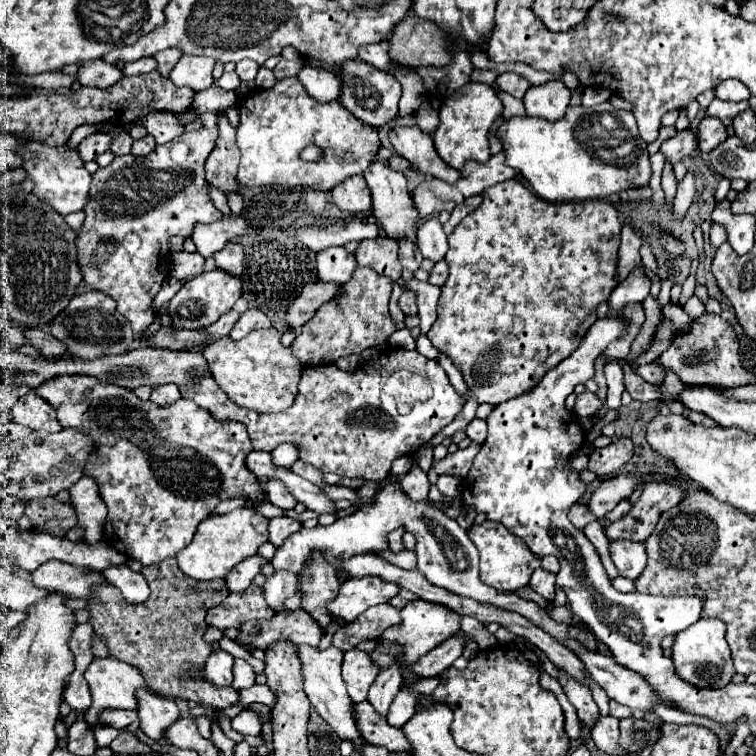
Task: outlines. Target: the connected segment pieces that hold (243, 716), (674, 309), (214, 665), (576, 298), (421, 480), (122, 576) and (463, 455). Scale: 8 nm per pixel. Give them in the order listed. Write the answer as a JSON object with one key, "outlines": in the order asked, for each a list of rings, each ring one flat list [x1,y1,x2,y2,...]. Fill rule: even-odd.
{"outlines":[[[241,711,241,713,231,721,231,727,233,727,235,731,239,731,241,735,259,737,259,733,261,733,261,721,259,721,259,717,257,717,253,711]],[[667,303,667,305,663,307,663,315,665,315,665,319,673,321,673,325,677,327,677,333,689,333,691,319,687,317,687,313,685,313,679,305,671,305,671,303]],[[215,647,213,649,213,655,207,657,207,663,205,663,205,677,217,685,217,687,229,687,233,683,233,673,231,673,231,667,233,667,233,657]],[[509,179,503,183,497,183,483,191,483,203,463,219,455,227,455,231,449,235,449,251,445,255,445,261,449,265,449,277,447,283,441,287,441,297,437,305,437,321,429,329,427,337,433,343,435,349,439,349,443,355,447,355,453,365,463,373,463,379,471,391,471,395,479,403,489,403,489,405,499,405,503,401,513,399,515,395,523,395,543,379,543,375,551,369,557,367,575,347,579,347,583,335,591,327,591,323,597,321,595,309,601,301,605,301,611,291,617,287,617,249,619,249,619,233,621,233,623,223,619,221,619,213,612,203,603,199,593,199,585,201,572,201,551,203,545,199,539,199,529,187,525,187,521,181]],[[415,467,407,475,403,475,399,487,403,487,407,497,411,497,415,501,423,501,423,499,427,499,427,491,429,491,427,473,423,473,419,467]],[[115,565,103,571,109,585,115,585,129,603,143,603,149,597,149,585,141,573,131,571,127,565]],[[471,443,467,449,459,449,457,453,449,453,445,459,441,461,435,461,435,471,441,475,441,473,447,473,447,475,453,475,457,479,463,479,463,475,469,473,469,467,473,465,473,457,477,455,479,451,479,443]]]}

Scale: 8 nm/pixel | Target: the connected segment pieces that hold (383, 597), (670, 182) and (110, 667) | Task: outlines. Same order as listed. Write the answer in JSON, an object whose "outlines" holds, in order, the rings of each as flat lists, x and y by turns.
{"outlines":[[[353,577,341,583,337,597,327,605,327,609,335,615,351,623,363,611,373,605,387,603,399,593,399,585,387,583,379,577]],[[665,161,664,168,662,171,661,186,665,194,665,203,667,207,673,204,676,191,677,183,673,171,673,166,669,161]],[[95,657,85,671,91,689,92,704,85,712,89,726,96,724,99,713,107,707,137,709,135,691,147,687,139,669,113,657]]]}

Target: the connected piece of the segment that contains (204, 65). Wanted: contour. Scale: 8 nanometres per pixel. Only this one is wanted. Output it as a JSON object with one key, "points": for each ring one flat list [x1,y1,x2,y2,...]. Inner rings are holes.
{"points":[[183,55,179,59,179,63,173,67,169,79,177,85,177,87,191,87,193,91,203,91,207,87,211,87,215,61,207,59,207,57,193,57,193,55]]}

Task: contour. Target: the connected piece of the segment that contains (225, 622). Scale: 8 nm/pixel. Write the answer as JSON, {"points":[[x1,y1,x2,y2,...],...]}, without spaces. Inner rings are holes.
{"points":[[251,585,249,591,231,593,219,607,209,609,206,622,211,627,224,630,227,627,239,627,243,621,271,619,273,613,275,611,271,611,271,607,267,607,267,603,263,599,263,591,255,585]]}

